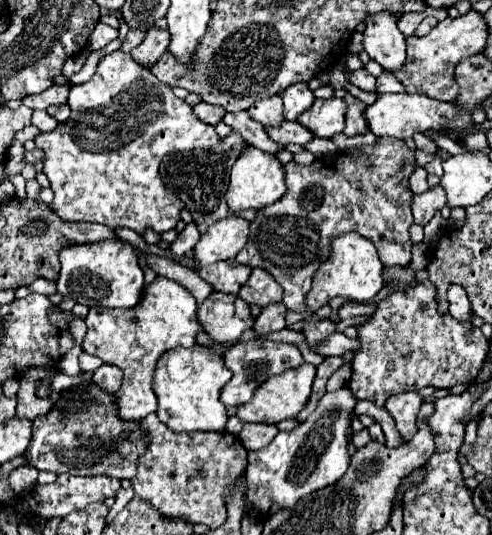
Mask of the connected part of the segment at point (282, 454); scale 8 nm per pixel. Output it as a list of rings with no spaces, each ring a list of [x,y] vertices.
[[[343,387],[335,393],[325,393],[313,415],[297,429],[279,431],[271,445],[249,453],[249,467],[245,475],[247,505],[251,505],[257,513],[271,515],[281,509],[291,509],[297,501],[323,487],[335,485],[349,467],[347,417],[353,407],[355,395],[349,389]]]

